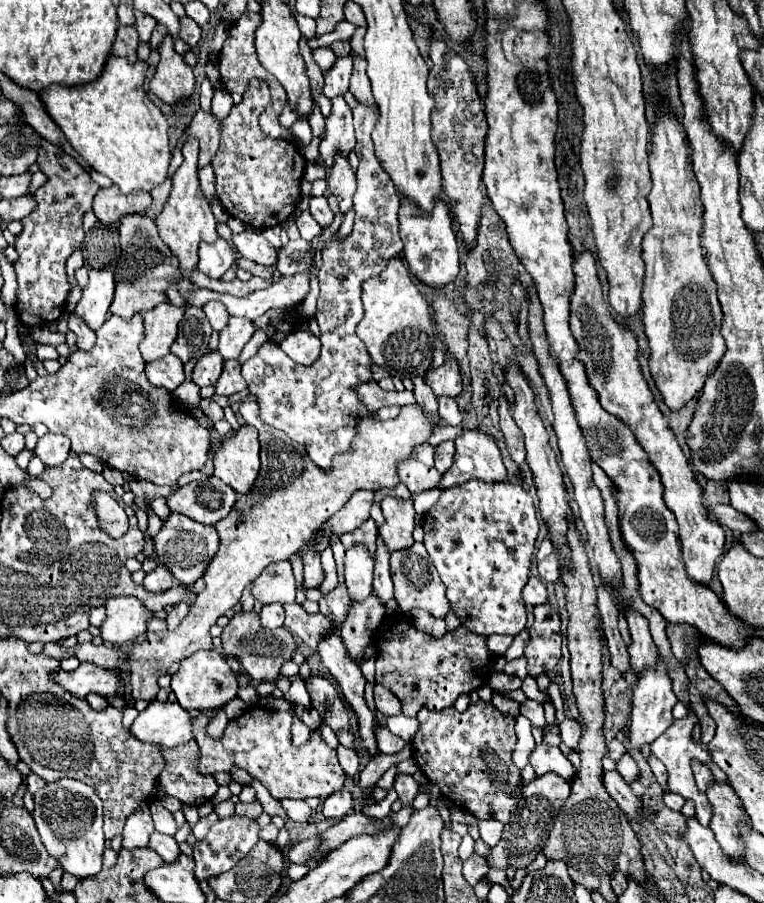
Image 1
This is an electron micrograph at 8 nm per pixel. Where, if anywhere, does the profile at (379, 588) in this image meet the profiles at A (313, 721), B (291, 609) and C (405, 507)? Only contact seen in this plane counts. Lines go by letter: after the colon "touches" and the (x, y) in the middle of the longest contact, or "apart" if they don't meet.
A: apart
B: apart
C: touches (384, 543)

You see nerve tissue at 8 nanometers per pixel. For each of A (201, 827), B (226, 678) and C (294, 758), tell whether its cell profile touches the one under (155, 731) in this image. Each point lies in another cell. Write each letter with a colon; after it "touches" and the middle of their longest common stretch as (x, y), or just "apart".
A: apart
B: touches (182, 706)
C: touches (192, 728)

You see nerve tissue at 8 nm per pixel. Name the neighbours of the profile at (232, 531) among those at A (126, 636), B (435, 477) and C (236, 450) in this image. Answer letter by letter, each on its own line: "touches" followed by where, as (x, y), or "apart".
A: touches (123, 645)
B: touches (397, 469)
C: touches (259, 457)

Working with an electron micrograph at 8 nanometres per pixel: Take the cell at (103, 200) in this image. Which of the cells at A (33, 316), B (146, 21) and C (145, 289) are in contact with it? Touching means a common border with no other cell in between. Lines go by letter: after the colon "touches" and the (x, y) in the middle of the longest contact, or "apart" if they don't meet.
A: touches (93, 198)
B: apart
C: touches (130, 213)

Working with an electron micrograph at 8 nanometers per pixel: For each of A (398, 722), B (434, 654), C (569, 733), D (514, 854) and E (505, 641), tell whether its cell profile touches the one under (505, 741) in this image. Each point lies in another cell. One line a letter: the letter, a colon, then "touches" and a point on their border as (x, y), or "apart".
A: touches (418, 729)
B: touches (432, 709)
C: apart
D: touches (515, 805)
E: apart

